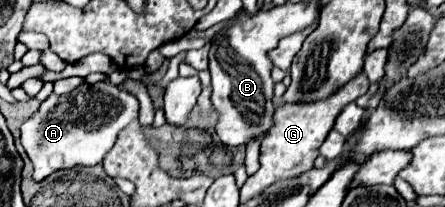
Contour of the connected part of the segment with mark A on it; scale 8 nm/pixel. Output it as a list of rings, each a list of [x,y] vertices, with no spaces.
[[[108,83],[80,85],[66,95],[50,95],[42,101],[40,111],[22,125],[22,147],[34,163],[34,179],[40,181],[58,169],[70,169],[74,165],[98,165],[106,153],[114,147],[118,133],[138,119],[138,99]]]

